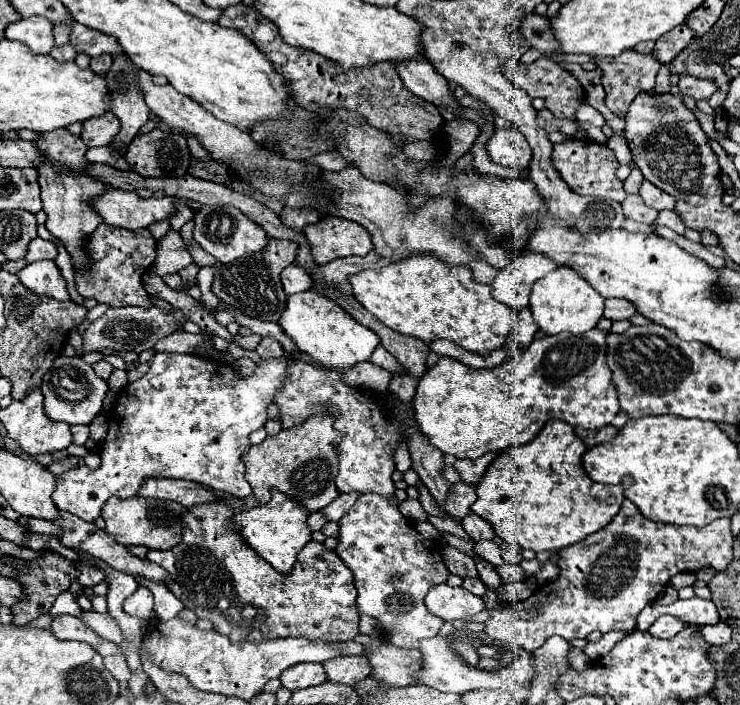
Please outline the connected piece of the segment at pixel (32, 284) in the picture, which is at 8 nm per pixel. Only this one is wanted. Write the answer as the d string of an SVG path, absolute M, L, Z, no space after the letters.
M54 261L28 263L24 269L18 271L18 279L36 295L46 295L56 301L70 299L66 281Z

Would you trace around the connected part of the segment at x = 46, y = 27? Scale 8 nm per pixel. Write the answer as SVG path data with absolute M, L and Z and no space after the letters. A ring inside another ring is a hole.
M44 17L20 19L6 27L6 39L24 43L30 51L34 51L34 55L46 55L54 47L52 23Z

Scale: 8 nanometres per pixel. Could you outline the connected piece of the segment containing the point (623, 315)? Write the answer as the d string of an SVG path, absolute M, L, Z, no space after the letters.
M606 299L604 317L612 319L612 321L616 321L616 319L630 319L636 313L638 313L636 307L628 299Z

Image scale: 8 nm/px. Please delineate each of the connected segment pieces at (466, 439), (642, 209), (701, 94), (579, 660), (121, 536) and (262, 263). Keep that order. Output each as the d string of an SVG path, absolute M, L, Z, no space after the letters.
M594 327L582 335L560 333L554 337L534 339L524 353L506 359L494 369L470 369L456 359L440 357L440 361L418 381L418 389L412 399L418 427L430 437L434 447L438 447L442 453L454 455L456 459L476 459L490 451L524 445L532 441L550 419L566 421L572 427L602 429L610 425L620 411L618 391L614 391L610 367L606 365L608 335L610 331Z
M630 193L622 201L622 209L624 209L624 213L626 213L628 219L642 221L642 223L648 223L648 225L652 225L654 219L656 219L656 215L658 215L656 209L650 209L650 207L644 205L644 201L642 201L642 197L638 193L634 193L634 195Z
M682 75L678 81L678 87L682 93L688 93L694 101L710 99L710 95L716 91L716 83L710 79L698 79L690 75Z
M574 649L570 659L572 659L570 663L572 663L572 667L576 671L586 671L586 667L590 667L590 657L584 651L580 651L580 649Z
M110 497L102 509L102 519L106 523L104 531L110 533L122 545L144 545L148 549L166 551L182 541L182 527L184 527L182 515L186 511L188 511L186 507L182 507L174 501L164 501L164 499Z
M270 237L268 245L260 253L260 259L258 259L258 253L254 253L254 255L238 259L234 263L216 267L214 285L212 285L214 295L250 317L256 317L262 321L278 321L286 307L286 295L284 295L284 289L280 283L280 273L284 267L294 263L296 251L298 251L296 241Z

